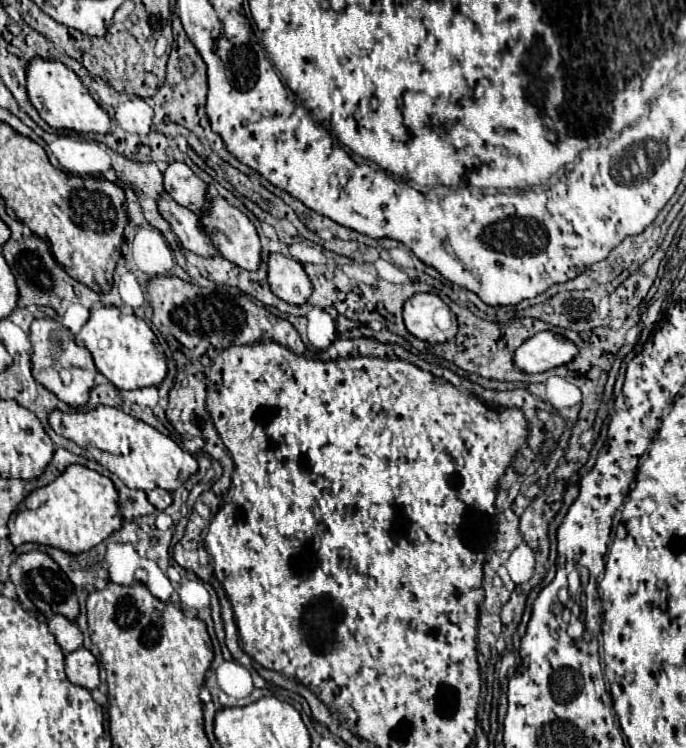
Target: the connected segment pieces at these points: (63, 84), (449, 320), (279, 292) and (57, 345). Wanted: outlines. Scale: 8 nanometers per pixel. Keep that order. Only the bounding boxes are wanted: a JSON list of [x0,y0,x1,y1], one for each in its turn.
[[27,59,111,133],[403,293,457,343],[269,253,313,305],[29,319,97,407]]

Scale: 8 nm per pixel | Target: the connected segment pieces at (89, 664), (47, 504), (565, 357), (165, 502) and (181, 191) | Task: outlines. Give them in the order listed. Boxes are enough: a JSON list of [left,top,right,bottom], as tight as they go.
[[65,647,99,691],[9,465,119,555],[515,331,577,373],[147,489,171,511],[163,163,209,215]]

